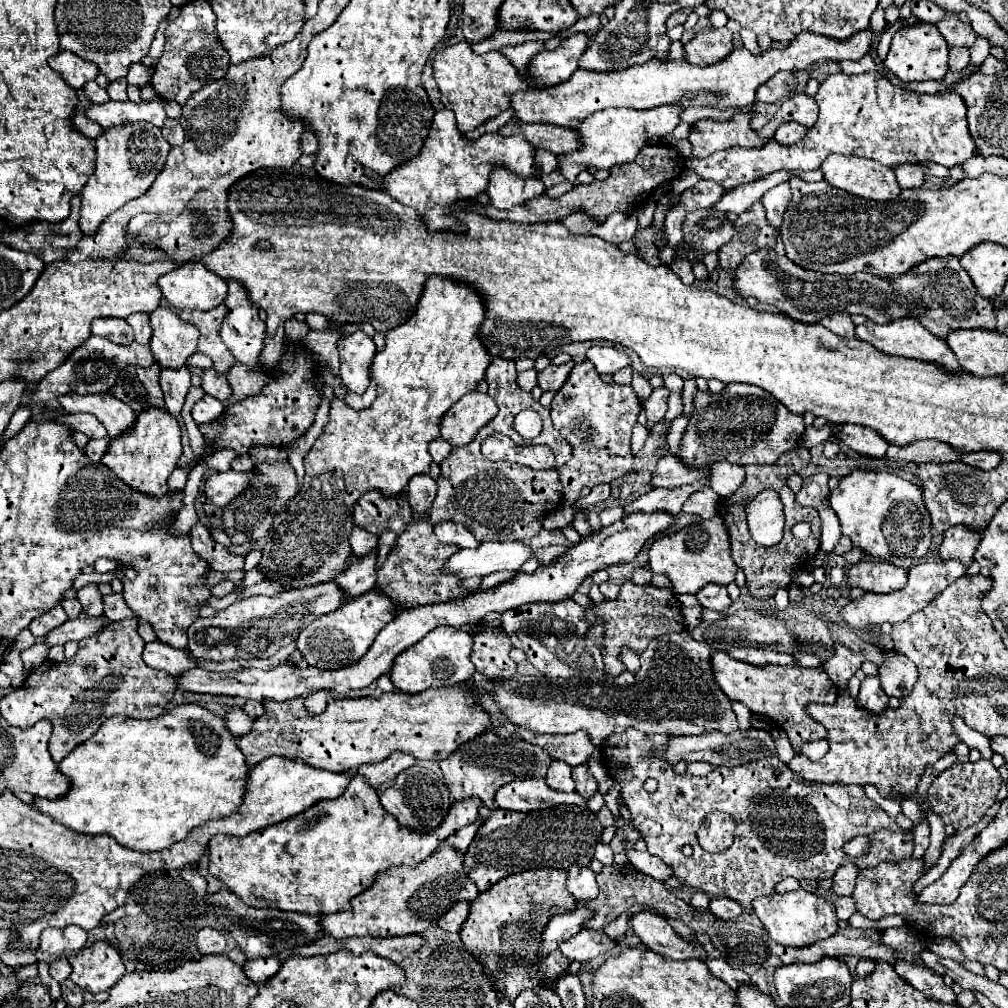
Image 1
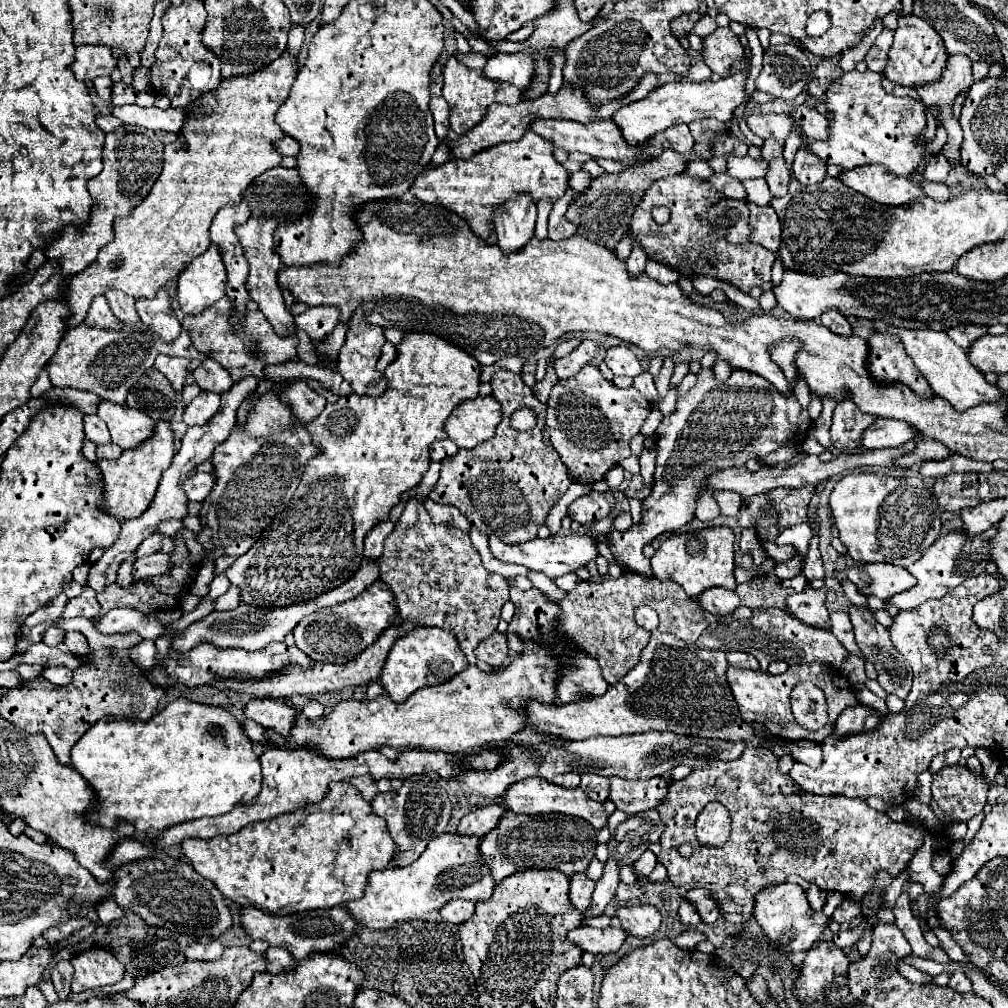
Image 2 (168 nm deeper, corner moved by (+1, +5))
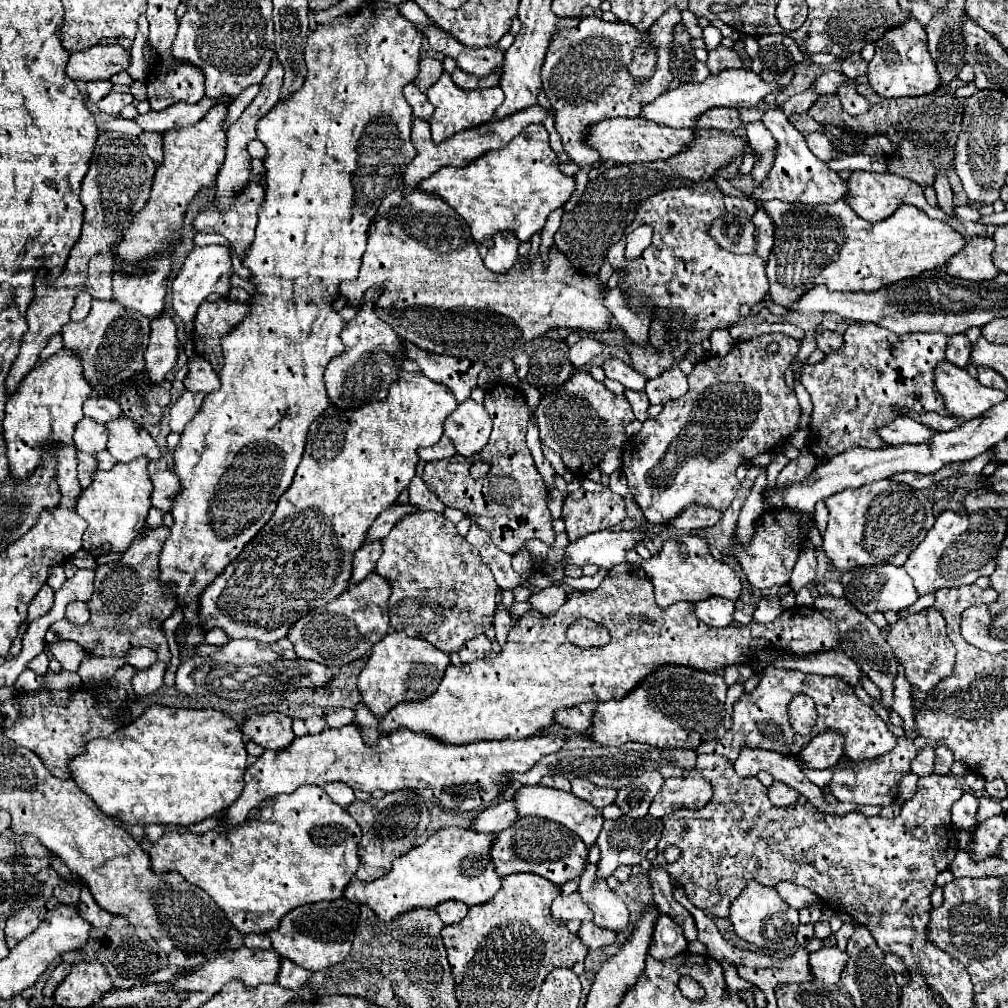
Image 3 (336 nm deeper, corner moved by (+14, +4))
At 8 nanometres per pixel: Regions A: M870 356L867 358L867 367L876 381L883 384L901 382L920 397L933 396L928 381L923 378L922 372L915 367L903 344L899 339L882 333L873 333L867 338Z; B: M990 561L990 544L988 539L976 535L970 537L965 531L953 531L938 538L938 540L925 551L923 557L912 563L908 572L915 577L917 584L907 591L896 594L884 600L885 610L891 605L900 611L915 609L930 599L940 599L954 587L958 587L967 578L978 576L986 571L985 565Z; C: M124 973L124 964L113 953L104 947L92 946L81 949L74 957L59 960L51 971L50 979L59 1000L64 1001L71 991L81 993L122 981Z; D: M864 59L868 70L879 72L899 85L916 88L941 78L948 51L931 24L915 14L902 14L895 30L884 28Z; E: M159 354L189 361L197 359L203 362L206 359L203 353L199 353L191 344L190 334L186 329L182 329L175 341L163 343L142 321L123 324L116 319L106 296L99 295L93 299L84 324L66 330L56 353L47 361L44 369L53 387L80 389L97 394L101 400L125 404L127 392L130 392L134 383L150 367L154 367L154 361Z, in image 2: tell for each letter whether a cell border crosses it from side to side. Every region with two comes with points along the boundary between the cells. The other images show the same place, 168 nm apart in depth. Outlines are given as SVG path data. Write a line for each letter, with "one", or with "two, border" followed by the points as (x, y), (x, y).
A: one
B: one
C: two, border (69, 958), (73, 969), (70, 984), (71, 990)
D: two, border (894, 30), (888, 52), (883, 73)
E: two, border (83, 324), (114, 330), (123, 324)

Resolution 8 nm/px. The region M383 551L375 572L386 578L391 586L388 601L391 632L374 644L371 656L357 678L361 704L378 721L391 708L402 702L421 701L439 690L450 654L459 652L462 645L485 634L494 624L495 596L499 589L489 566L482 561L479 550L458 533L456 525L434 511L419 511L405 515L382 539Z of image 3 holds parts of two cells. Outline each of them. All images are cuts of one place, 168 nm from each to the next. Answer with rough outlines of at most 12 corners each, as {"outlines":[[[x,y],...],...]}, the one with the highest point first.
{"outlines":[[[405,515],[375,572],[393,631],[448,655],[494,624],[479,550]],[[393,630],[357,678],[378,721],[439,690],[449,655]]]}

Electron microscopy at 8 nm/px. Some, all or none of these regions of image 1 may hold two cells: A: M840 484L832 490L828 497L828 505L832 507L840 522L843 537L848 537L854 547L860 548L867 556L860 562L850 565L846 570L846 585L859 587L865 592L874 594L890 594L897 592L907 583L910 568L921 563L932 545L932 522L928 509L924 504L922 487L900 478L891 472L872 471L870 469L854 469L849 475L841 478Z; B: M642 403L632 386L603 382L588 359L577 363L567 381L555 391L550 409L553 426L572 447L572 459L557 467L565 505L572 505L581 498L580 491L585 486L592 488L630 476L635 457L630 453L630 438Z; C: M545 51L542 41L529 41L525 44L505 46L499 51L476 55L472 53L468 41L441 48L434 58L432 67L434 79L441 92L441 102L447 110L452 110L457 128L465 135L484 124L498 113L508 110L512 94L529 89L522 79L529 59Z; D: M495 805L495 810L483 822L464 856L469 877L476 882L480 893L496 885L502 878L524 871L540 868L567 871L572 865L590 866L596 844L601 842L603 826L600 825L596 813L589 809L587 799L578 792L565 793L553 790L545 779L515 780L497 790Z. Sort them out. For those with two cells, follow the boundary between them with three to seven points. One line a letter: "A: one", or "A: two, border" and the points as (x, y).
A: two, border (866, 558), (878, 558), (883, 561), (889, 561), (908, 571)
B: one
C: two, border (498, 51), (511, 62), (521, 75)
D: two, border (496, 808), (500, 807), (517, 812), (532, 812), (559, 804), (568, 804), (588, 809)

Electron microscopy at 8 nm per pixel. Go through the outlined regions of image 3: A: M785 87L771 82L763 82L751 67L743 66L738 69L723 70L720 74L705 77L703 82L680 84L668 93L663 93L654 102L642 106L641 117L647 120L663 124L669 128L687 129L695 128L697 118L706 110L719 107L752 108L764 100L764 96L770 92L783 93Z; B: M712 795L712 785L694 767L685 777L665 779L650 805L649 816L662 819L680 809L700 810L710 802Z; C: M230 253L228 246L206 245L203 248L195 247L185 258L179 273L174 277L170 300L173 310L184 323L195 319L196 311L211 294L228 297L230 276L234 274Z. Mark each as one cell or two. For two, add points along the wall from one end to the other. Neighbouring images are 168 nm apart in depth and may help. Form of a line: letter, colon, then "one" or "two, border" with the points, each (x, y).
A: one
B: one
C: one

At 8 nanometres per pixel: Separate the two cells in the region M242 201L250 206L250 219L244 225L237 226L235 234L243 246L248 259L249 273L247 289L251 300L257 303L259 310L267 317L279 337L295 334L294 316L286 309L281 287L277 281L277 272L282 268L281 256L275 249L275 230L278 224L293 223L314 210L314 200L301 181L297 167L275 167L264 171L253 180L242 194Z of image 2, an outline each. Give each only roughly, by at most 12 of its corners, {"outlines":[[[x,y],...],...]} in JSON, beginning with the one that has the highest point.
{"outlines":[[[275,167],[242,194],[250,218],[293,223],[314,210],[297,167]],[[250,218],[235,234],[247,289],[279,337],[295,334],[277,272],[276,220]]]}

